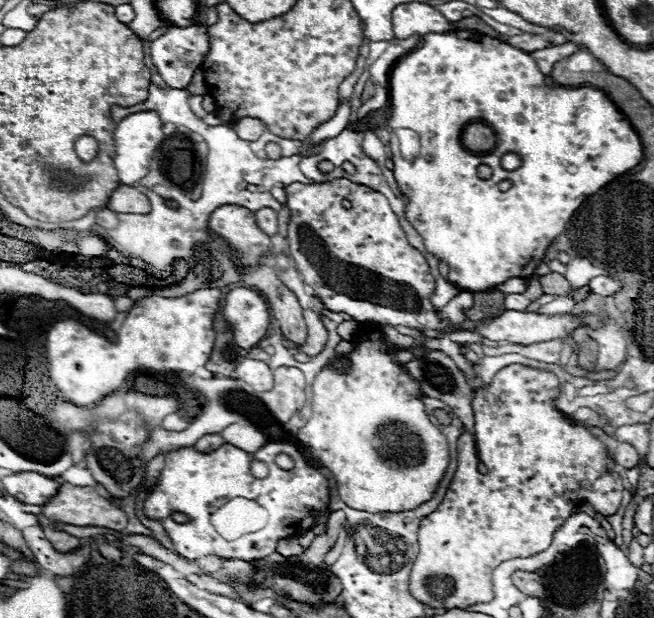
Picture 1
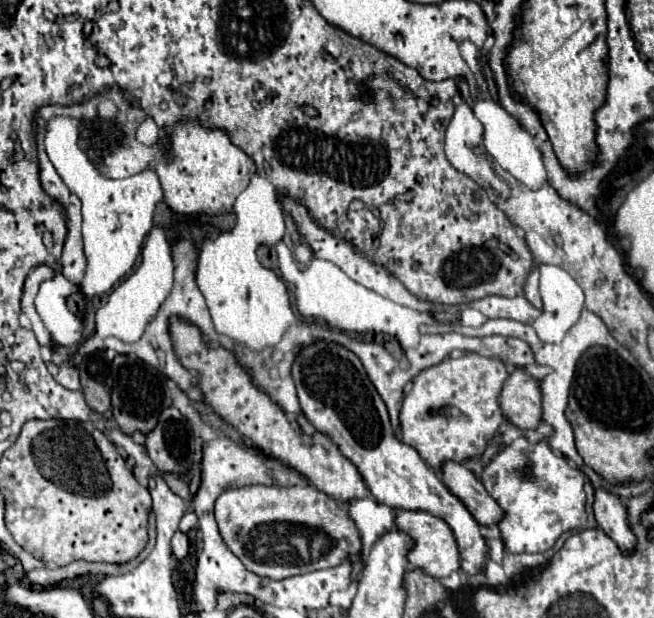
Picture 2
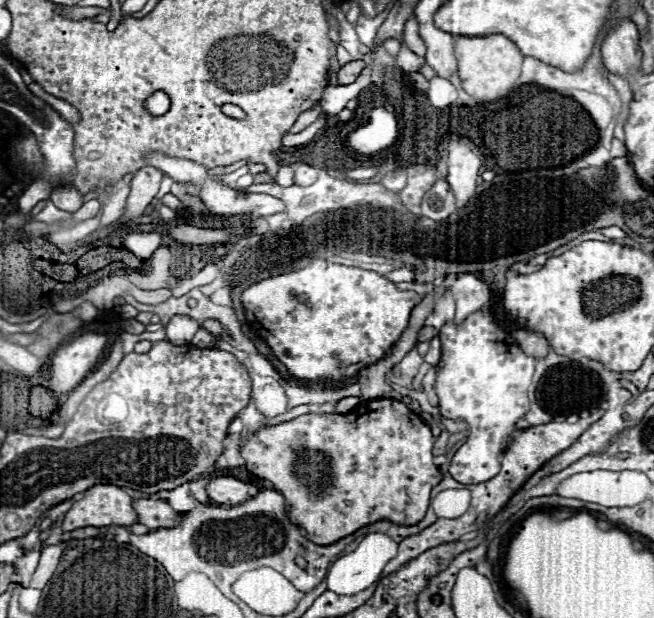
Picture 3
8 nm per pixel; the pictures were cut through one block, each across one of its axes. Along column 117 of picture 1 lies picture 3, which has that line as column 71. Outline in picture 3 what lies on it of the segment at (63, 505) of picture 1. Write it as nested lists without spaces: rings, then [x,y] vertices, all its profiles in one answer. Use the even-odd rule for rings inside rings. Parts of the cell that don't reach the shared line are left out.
[[[96,484],[84,492],[82,500],[72,504],[60,528],[62,532],[72,532],[84,526],[132,526],[136,520],[132,498],[122,488]]]

